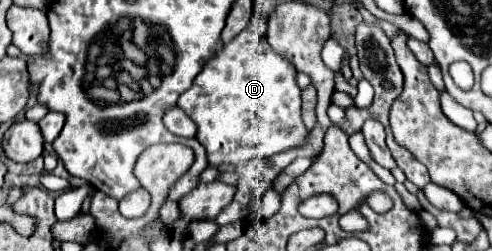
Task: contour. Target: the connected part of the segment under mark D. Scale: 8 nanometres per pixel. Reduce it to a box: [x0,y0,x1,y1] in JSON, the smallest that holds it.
[177,29,307,165]

